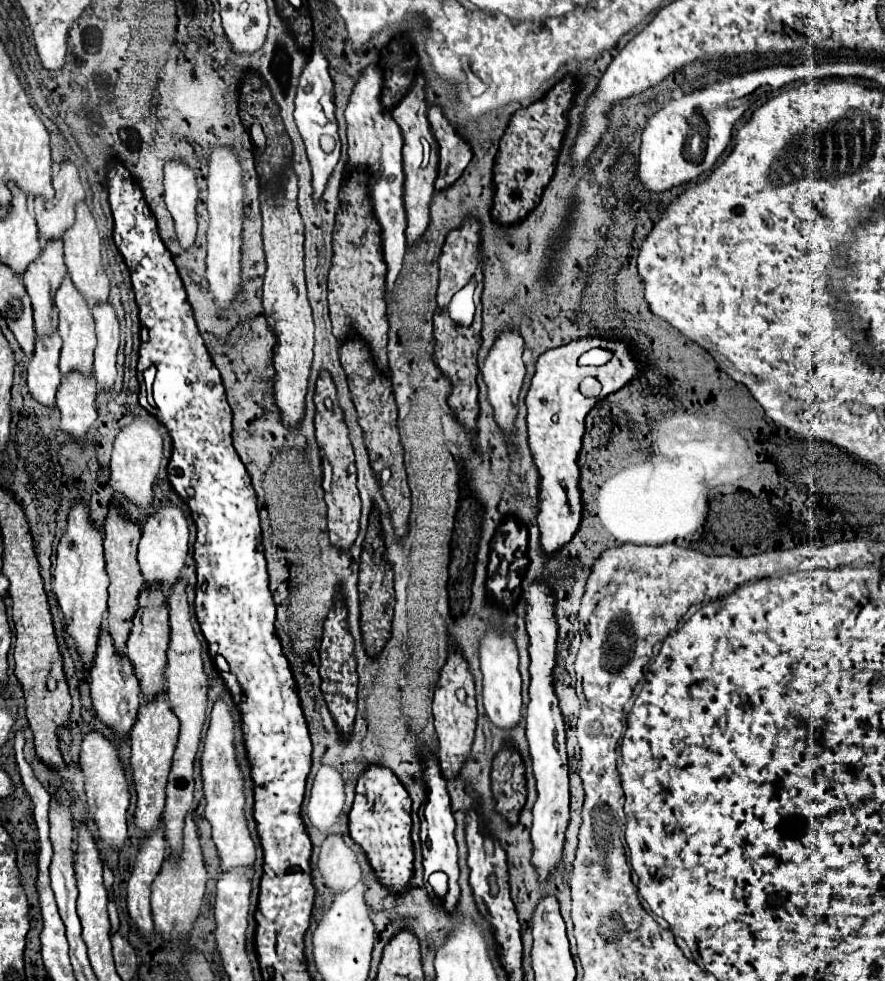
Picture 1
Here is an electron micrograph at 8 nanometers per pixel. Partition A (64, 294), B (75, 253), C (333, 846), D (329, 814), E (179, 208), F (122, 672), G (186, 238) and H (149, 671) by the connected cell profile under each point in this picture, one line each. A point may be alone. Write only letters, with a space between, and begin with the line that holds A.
A
B
C
D
E G
F
H

